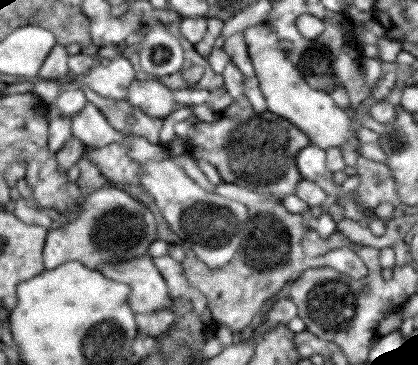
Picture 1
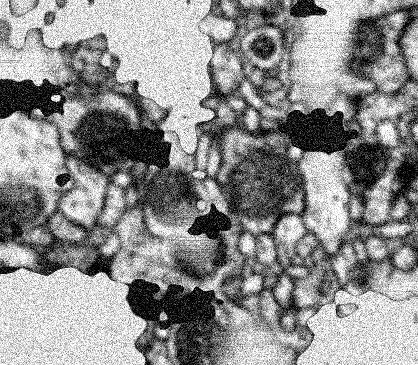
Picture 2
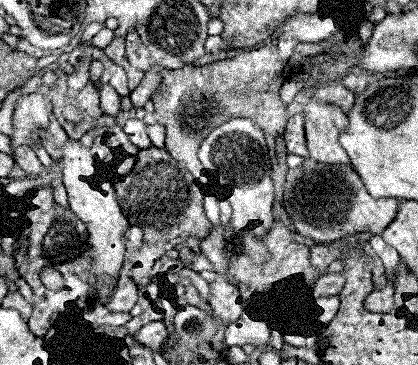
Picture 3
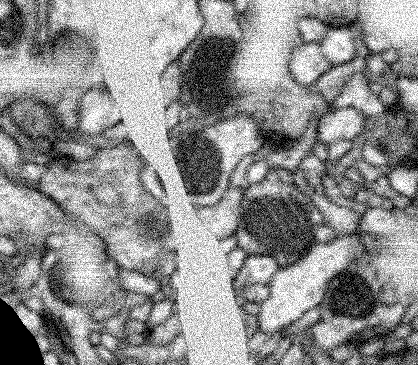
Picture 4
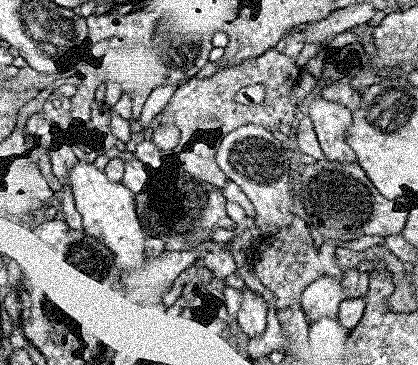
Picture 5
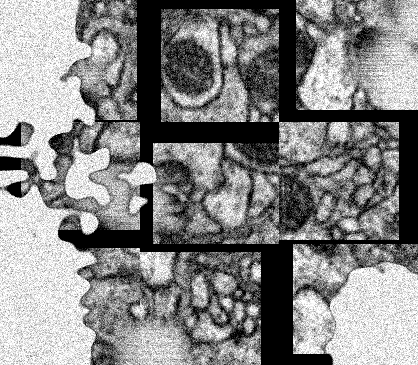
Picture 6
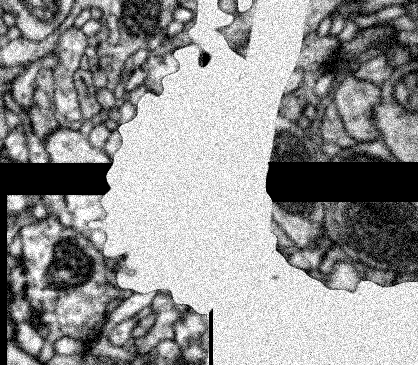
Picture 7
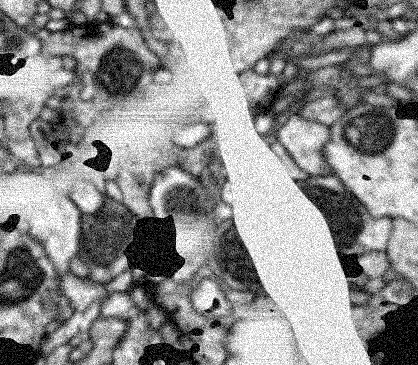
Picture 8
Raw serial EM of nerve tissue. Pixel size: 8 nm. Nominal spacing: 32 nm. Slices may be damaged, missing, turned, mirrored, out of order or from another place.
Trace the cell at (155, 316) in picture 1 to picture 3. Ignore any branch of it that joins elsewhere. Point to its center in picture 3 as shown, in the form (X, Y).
(330, 95)

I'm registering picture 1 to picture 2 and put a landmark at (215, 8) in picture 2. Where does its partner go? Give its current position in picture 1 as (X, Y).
(100, 63)

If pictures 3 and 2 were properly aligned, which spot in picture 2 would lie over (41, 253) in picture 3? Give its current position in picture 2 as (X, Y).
(390, 160)

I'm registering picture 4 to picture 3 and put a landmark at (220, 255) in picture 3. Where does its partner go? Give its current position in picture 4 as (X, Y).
(292, 149)

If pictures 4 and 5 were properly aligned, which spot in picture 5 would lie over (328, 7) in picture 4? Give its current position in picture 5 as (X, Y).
(365, 339)

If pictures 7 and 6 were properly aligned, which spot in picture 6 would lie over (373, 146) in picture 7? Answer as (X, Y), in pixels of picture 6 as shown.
(236, 159)

